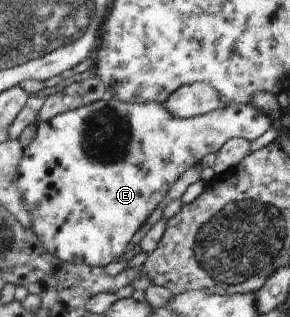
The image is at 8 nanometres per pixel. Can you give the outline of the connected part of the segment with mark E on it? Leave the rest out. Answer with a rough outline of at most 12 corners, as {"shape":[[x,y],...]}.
{"shape":[[99,100],[37,122],[16,188],[46,252],[105,267],[170,186],[274,123]]}

